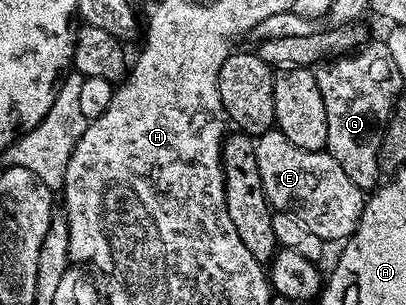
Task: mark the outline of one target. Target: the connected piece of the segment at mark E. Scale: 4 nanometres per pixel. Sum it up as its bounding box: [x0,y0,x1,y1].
[255,130,365,242]

